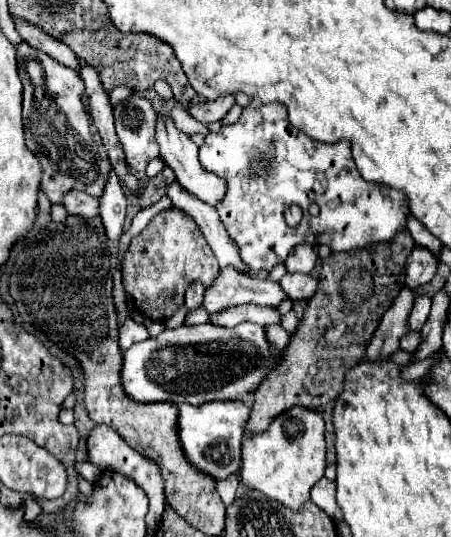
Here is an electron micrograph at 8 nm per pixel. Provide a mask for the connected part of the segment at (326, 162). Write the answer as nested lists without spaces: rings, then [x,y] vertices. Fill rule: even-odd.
[[[253,99],[251,105],[243,109],[243,115],[235,125],[225,125],[217,133],[209,133],[205,137],[205,143],[199,147],[199,159],[205,171],[215,173],[229,183],[225,201],[217,205],[217,211],[229,235],[237,241],[241,257],[245,257],[245,263],[249,263],[253,273],[261,269],[271,271],[275,265],[285,263],[289,253],[303,243],[313,247],[327,245],[333,253],[339,253],[369,247],[371,243],[393,241],[397,233],[407,229],[407,217],[411,213],[407,197],[401,191],[365,181],[353,163],[349,141],[321,143],[297,131],[289,123],[283,103],[265,105],[259,99]],[[311,201],[321,209],[315,217],[307,211]],[[285,203],[297,203],[303,209],[303,219],[297,227],[289,227],[285,223]]]

